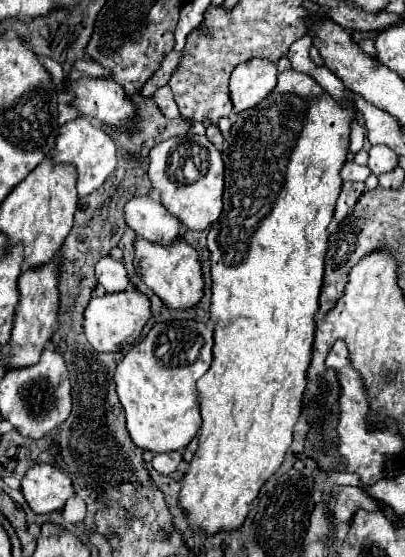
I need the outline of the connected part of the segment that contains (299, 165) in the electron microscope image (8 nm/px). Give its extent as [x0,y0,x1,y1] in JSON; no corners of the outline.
[180,70,356,534]

